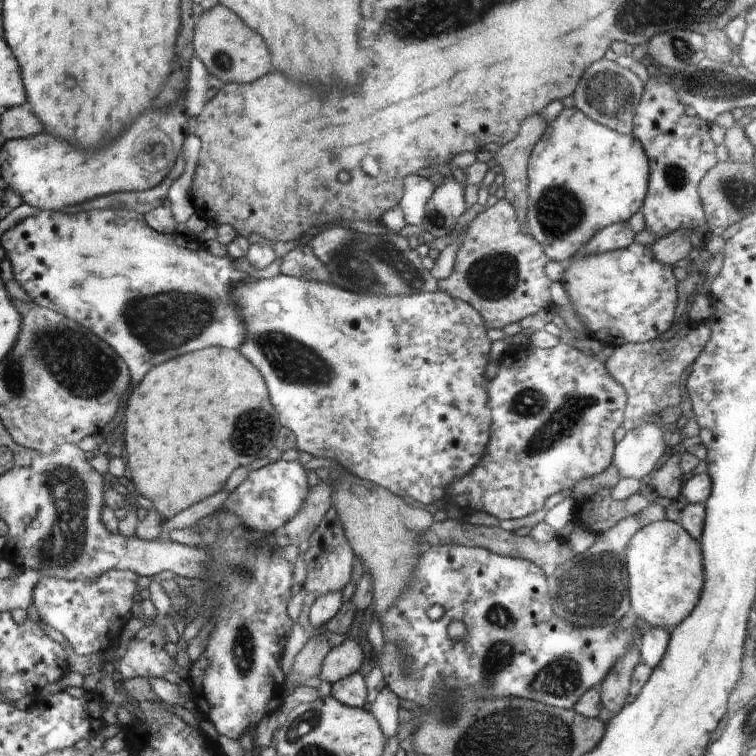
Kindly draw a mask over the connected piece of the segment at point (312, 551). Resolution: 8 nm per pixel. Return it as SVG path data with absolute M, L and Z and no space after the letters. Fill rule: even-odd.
M331 506L330 510L324 513L320 526L309 538L309 548L302 554L302 558L307 572L303 589L314 594L316 598L322 598L332 592L342 592L351 583L356 558L346 536L344 536L342 522L340 522L338 512L334 507Z

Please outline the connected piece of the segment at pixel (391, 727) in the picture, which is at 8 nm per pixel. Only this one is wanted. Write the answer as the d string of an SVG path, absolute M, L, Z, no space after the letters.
M385 686L377 695L376 700L371 703L370 712L376 718L387 741L397 735L399 711L399 698L388 686Z

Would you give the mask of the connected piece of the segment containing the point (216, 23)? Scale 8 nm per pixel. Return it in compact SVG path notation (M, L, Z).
M220 4L198 14L191 47L204 63L208 73L222 83L251 83L272 70L270 54L262 37L258 36L258 33L254 32L235 12Z

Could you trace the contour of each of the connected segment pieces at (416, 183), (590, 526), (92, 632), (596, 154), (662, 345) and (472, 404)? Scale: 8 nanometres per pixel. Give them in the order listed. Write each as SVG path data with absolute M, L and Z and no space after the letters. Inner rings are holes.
M417 172L406 176L399 206L406 224L423 226L426 204L435 190L434 179L420 176Z
M602 488L576 503L573 521L580 528L599 534L610 530L619 520L642 512L649 504L639 491L627 499L614 500L611 488Z
M112 569L94 581L68 581L48 576L39 580L32 602L40 620L62 632L68 647L81 656L107 652L119 645L120 634L133 616L134 596L138 593L139 576L131 570Z
M563 107L558 113L558 116L549 121L546 132L540 137L540 140L536 143L536 146L534 146L529 156L529 163L527 166L528 206L526 231L532 235L535 241L538 241L538 244L542 245L543 251L550 261L555 260L561 264L565 264L575 257L580 252L581 248L584 248L584 246L590 242L594 233L606 228L606 226L610 226L610 224L627 222L629 218L642 208L649 183L649 170L650 163L646 151L636 137L633 135L626 136L625 134L601 125L599 122L594 122L594 120L588 118L584 112L578 110L576 107Z
M706 322L690 326L688 334L674 336L668 340L653 340L643 343L624 343L615 347L613 354L606 360L606 370L614 380L624 387L626 408L622 426L632 430L640 424L652 422L654 416L668 407L680 407L684 390L681 388L681 376L689 365L694 364L702 349L710 340L711 330Z
M279 273L272 278L246 278L232 292L236 306L240 310L246 339L238 348L240 354L260 372L265 379L270 402L278 414L281 426L286 426L296 436L296 448L312 456L330 458L341 464L346 471L362 480L384 486L400 498L412 498L427 507L433 507L437 500L445 501L446 491L454 480L466 476L482 460L486 446L490 442L491 406L488 400L490 382L485 377L490 360L490 345L487 328L478 314L467 302L452 298L450 294L436 291L413 295L366 295L336 286L332 282L304 280Z

